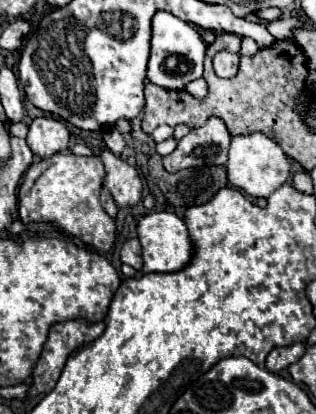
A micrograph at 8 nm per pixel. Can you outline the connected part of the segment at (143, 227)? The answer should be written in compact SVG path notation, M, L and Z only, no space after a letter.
M160 211L160 213L150 213L138 223L138 237L142 243L142 259L144 267L142 273L174 273L184 269L192 255L194 255L194 245L188 233L188 227L182 217L170 211Z

